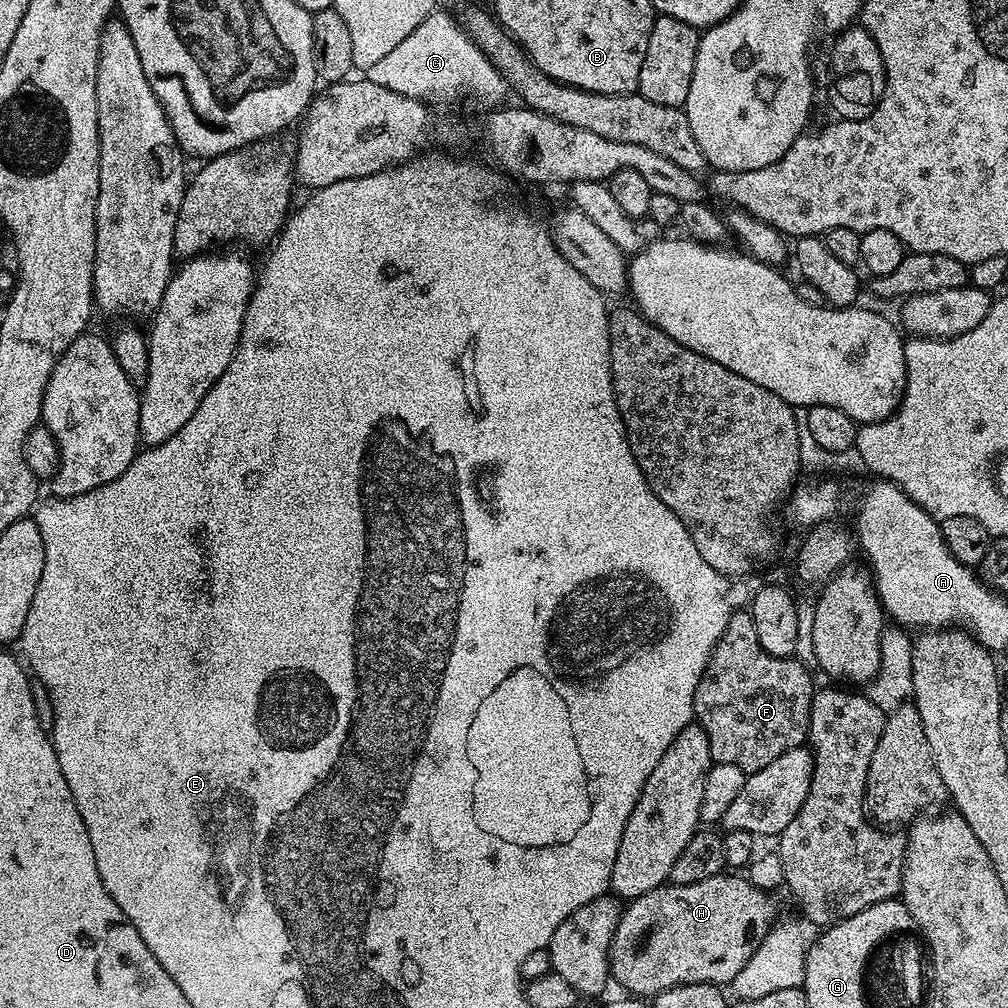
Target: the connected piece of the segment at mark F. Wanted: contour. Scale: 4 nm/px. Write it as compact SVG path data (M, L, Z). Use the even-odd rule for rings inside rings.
M737 610L708 659L692 703L695 723L706 730L713 761L726 766L738 766L744 773L751 774L762 770L762 766L770 766L778 754L801 747L808 739L814 691L811 674L810 668L800 660L766 654L766 650L762 650L762 642L758 642L758 630L754 630L751 611Z

